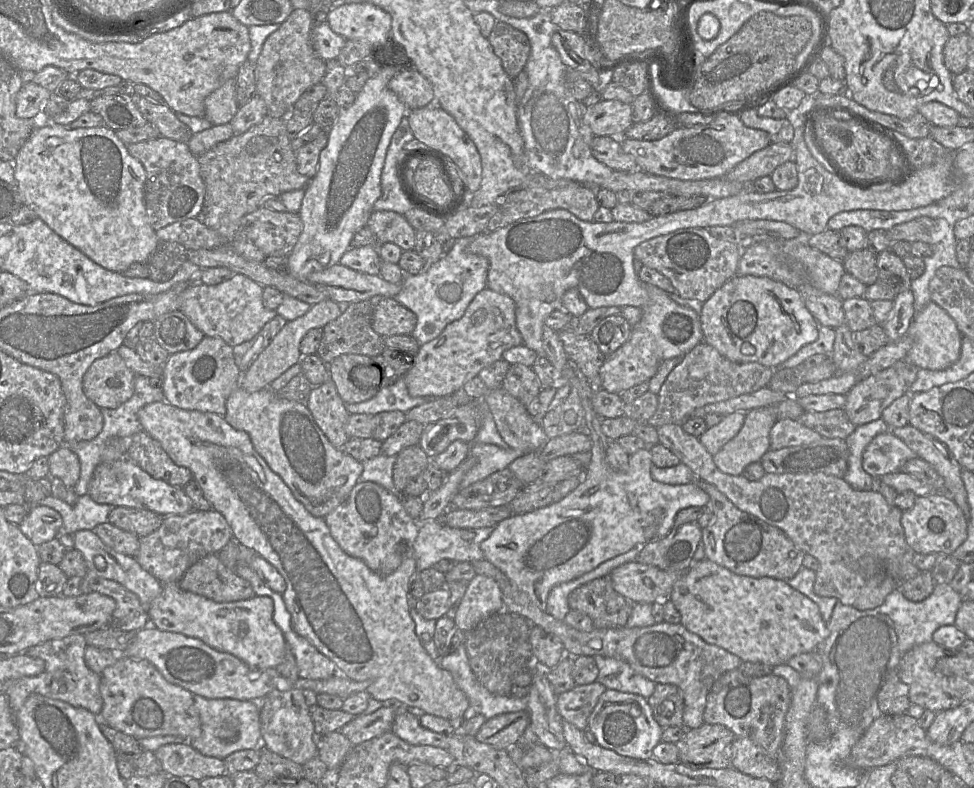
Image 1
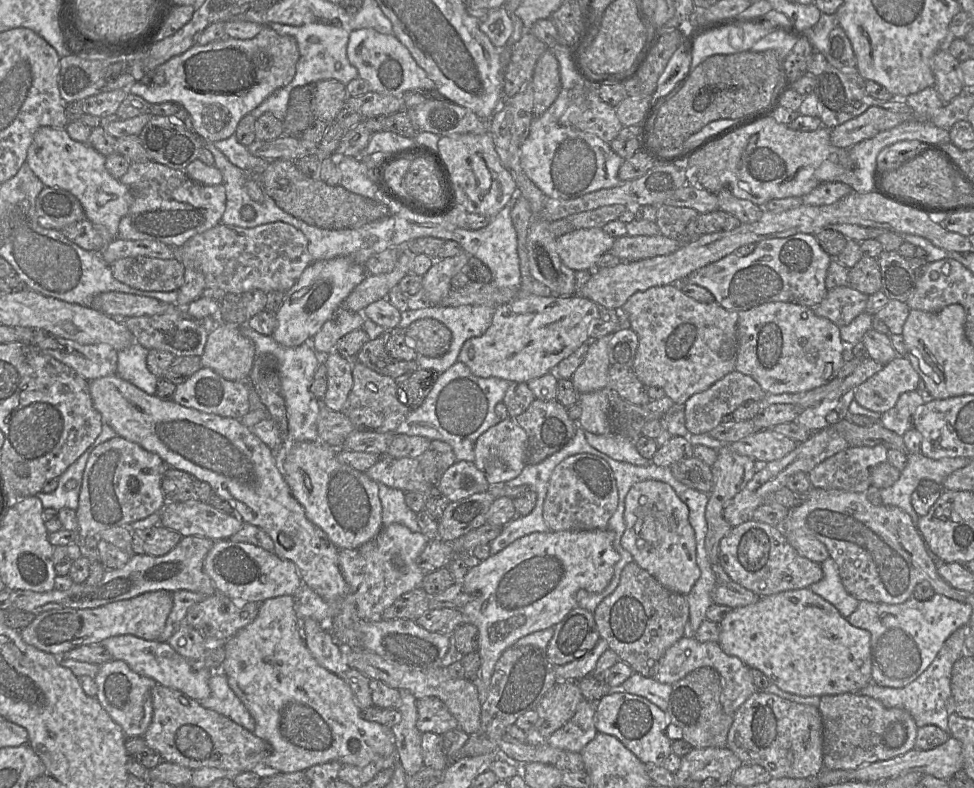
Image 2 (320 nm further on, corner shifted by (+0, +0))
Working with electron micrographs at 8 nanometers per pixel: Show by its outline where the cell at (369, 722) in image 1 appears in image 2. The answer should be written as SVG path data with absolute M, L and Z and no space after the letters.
M436 697L417 699L417 729L420 733L436 733L444 735L446 732L458 729L455 717L446 705Z

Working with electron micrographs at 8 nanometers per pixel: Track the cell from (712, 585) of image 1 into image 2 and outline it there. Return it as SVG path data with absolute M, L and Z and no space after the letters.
M809 588L787 590L760 597L754 603L732 610L719 623L719 646L748 667L762 671L781 690L799 696L859 693L871 683L870 633L851 625L827 600Z

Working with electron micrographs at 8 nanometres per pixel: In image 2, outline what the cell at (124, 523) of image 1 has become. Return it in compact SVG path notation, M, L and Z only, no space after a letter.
M160 524L146 529L133 530L133 552L135 554L162 556L171 551L182 537L179 532Z

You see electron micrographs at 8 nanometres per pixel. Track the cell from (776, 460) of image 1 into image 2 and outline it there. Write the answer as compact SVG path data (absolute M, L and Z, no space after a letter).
M883 445L849 446L818 464L808 477L816 488L864 493L871 486L871 470L887 461L887 453Z

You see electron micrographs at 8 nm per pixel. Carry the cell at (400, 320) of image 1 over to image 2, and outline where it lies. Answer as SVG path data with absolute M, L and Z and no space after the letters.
M418 319L412 322L405 332L418 355L440 357L450 348L452 333L436 319Z

